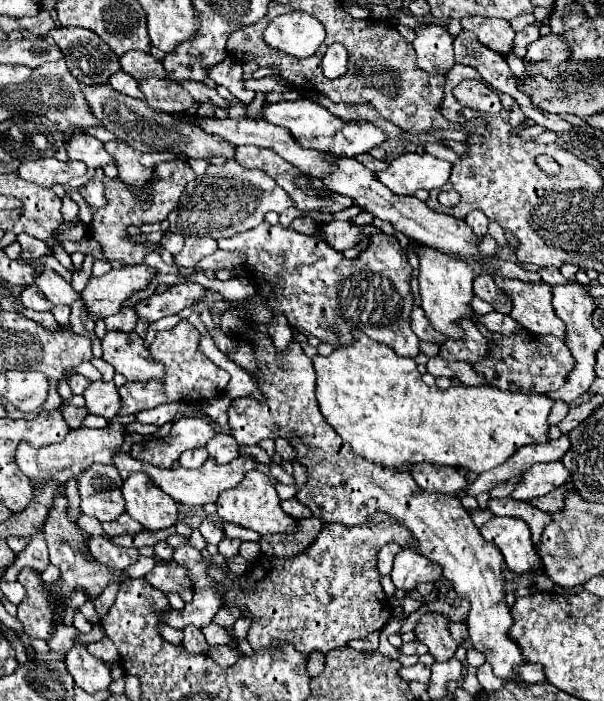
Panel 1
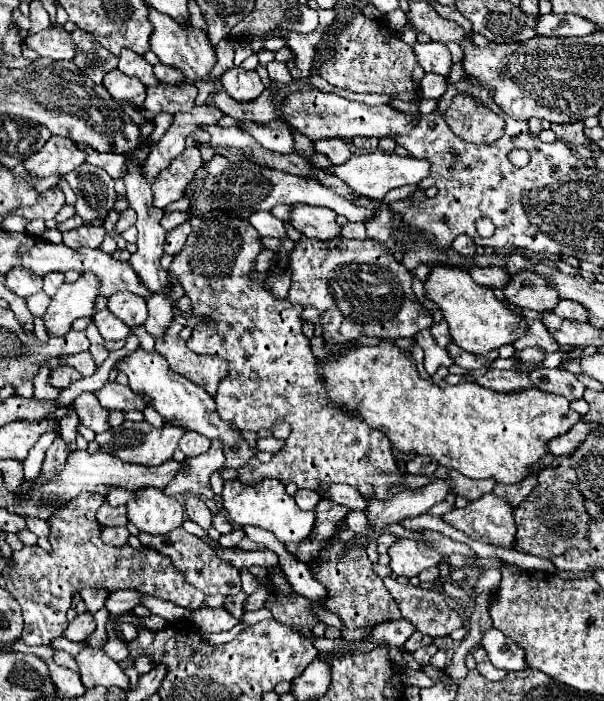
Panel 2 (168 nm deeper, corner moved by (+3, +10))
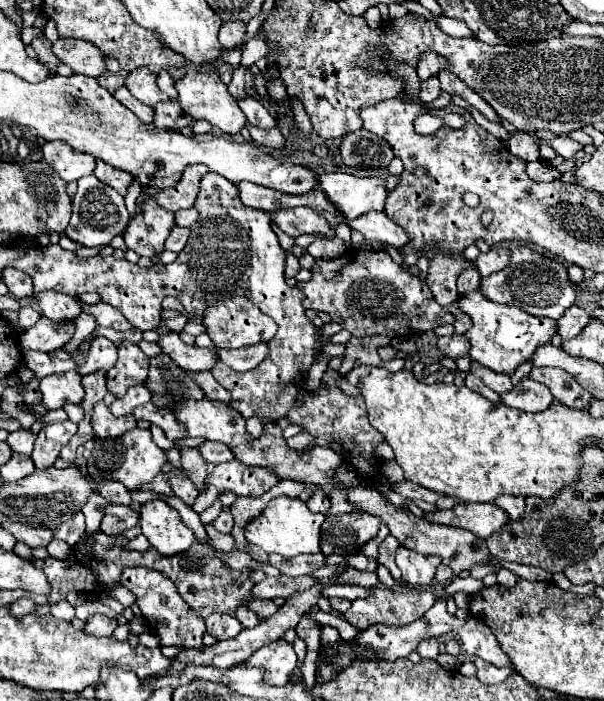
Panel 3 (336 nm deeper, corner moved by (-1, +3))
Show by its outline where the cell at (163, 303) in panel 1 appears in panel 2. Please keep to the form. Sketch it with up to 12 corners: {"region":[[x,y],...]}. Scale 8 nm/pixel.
{"region":[[112,294],[108,310],[130,328],[148,318],[146,300]]}

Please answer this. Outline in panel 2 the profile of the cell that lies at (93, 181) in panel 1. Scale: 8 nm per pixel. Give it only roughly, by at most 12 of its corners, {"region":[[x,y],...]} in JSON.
{"region":[[84,162],[64,178],[84,222],[104,220],[114,180]]}

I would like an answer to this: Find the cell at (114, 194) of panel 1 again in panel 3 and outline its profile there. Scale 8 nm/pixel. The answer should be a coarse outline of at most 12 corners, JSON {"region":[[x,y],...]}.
{"region":[[188,165],[176,187],[158,191],[172,213],[192,207],[204,165]]}

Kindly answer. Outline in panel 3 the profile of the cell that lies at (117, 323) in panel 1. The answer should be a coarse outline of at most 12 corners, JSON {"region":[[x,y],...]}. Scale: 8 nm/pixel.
{"region":[[106,337],[92,341],[80,375],[108,371],[116,363],[116,345]]}

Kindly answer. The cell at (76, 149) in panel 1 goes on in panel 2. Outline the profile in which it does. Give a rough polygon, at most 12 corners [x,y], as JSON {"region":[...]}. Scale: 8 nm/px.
{"region":[[84,148],[86,162],[108,172],[110,178],[122,178],[126,158],[116,154],[100,154]]}

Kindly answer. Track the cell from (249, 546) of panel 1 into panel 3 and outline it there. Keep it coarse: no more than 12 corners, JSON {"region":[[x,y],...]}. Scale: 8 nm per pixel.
{"region":[[212,525],[206,527],[216,549],[226,553],[236,549],[230,535],[216,531]]}

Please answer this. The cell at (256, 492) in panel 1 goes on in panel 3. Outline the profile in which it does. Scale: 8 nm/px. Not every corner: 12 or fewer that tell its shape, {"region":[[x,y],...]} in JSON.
{"region":[[280,495],[244,535],[266,553],[320,553],[320,525],[300,499]]}

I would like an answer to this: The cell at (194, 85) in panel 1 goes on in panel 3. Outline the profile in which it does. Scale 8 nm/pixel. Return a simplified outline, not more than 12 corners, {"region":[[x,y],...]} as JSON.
{"region":[[246,123],[256,143],[280,149],[284,137],[278,127],[264,131]]}

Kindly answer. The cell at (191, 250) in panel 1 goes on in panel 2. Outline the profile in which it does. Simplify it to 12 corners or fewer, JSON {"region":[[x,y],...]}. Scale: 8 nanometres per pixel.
{"region":[[188,222],[166,234],[164,252],[174,256],[184,246],[192,226]]}

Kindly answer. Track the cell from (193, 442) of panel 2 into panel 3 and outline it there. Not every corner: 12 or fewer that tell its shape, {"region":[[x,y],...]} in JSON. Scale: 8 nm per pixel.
{"region":[[204,441],[198,451],[212,465],[234,459],[224,443]]}

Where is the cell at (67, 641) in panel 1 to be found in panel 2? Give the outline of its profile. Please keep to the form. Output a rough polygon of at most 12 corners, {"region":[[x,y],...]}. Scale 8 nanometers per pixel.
{"region":[[90,612],[78,614],[64,632],[72,642],[84,642],[96,630]]}

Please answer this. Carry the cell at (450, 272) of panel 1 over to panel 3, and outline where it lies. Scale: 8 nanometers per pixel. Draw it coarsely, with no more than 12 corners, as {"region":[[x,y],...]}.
{"region":[[480,291],[456,303],[472,319],[470,359],[512,373],[556,321]]}

